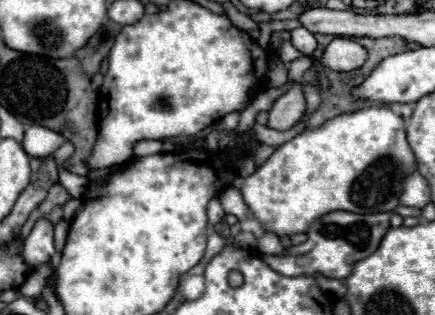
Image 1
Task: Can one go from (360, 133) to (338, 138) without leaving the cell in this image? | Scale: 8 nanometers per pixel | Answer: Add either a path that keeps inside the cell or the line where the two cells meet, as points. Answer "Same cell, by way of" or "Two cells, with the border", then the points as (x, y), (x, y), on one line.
Same cell, by way of (344, 127)

